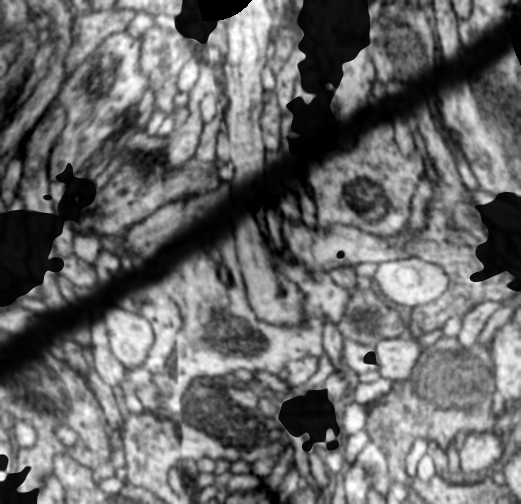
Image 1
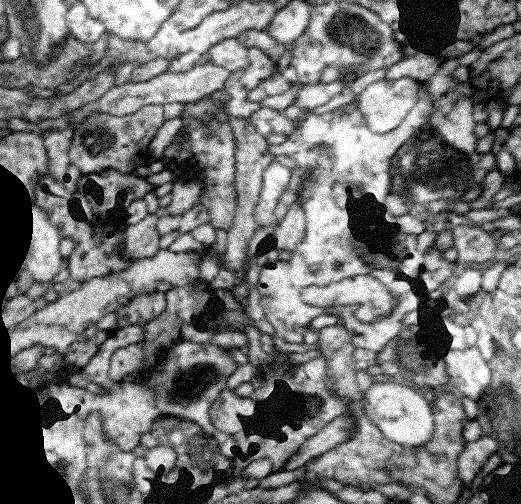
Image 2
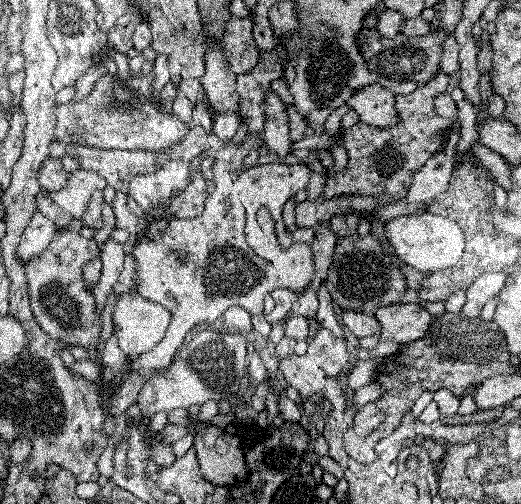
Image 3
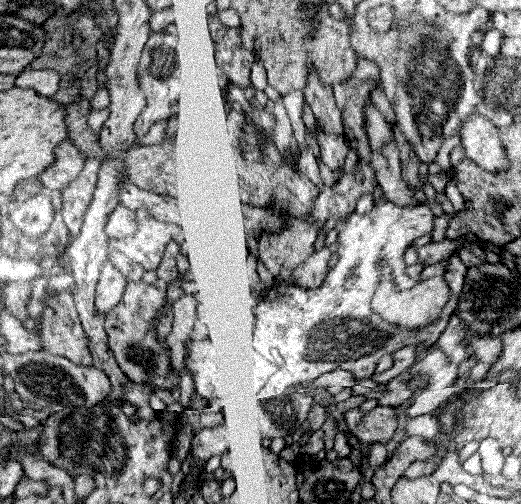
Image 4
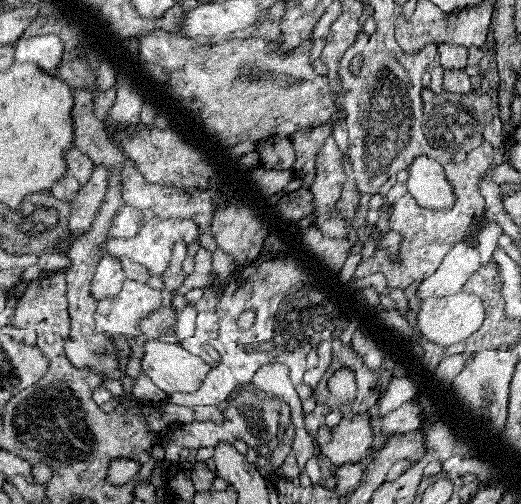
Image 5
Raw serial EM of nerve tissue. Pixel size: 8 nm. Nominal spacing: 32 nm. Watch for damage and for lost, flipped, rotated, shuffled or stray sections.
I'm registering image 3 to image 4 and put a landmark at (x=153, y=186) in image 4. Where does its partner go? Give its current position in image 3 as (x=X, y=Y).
(x=73, y=137)

